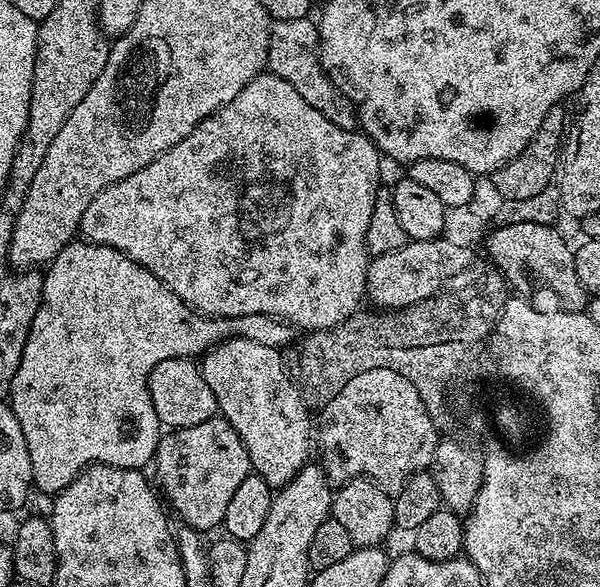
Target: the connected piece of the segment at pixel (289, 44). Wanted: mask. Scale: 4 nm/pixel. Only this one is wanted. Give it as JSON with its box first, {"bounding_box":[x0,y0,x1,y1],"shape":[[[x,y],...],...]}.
{"bounding_box":[266,16,358,129],"shape":[[[303,16],[272,20],[266,68],[278,78],[290,82],[290,86],[294,86],[294,90],[298,90],[298,94],[302,94],[302,98],[306,98],[306,102],[318,110],[318,114],[326,114],[334,126],[351,129],[357,127],[358,112],[353,101],[337,88],[331,76],[320,65],[320,30],[315,19]]]}

